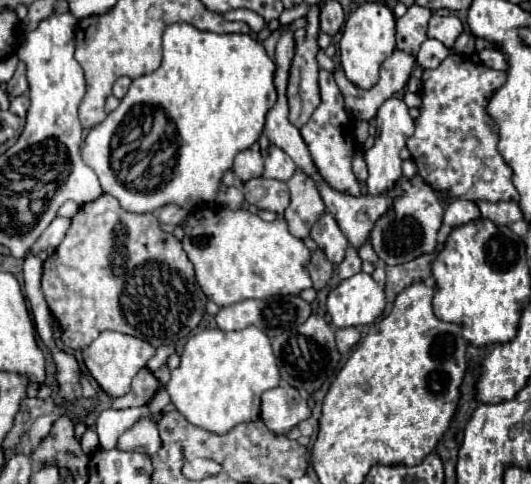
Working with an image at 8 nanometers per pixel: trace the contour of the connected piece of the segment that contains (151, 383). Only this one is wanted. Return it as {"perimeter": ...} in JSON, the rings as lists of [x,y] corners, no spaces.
{"perimeter":[[[142,368],[132,380],[132,390],[122,398],[114,398],[112,408],[122,410],[122,408],[132,408],[132,406],[144,406],[152,400],[152,396],[160,390],[160,386],[162,386],[160,380],[148,368]]]}

